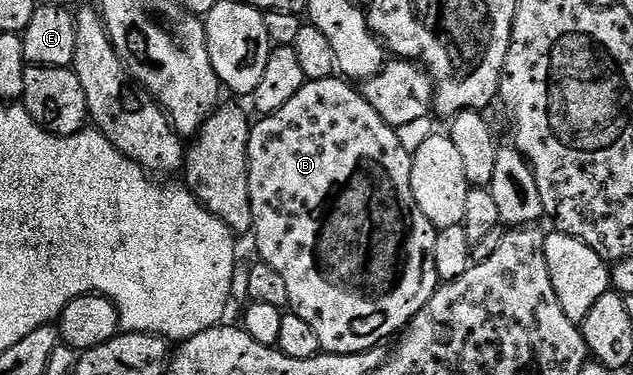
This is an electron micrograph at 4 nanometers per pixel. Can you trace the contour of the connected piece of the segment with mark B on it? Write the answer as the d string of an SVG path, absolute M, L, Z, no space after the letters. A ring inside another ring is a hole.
M344 78L309 80L304 83L302 90L298 90L298 94L294 94L294 98L290 98L290 102L286 102L286 106L282 106L282 110L274 110L274 114L269 116L260 116L253 123L248 147L250 206L254 210L250 236L256 239L256 252L260 255L257 257L286 282L288 308L314 329L321 352L354 354L377 347L384 342L380 340L387 336L395 337L407 328L418 310L422 310L422 306L426 306L426 302L430 302L435 294L438 281L434 270L434 242L438 229L432 225L430 218L426 218L426 214L422 214L422 210L418 210L418 202L414 202L414 190L410 186L411 173L411 155L402 150L396 129L382 122L382 118L378 118L378 110L366 102L363 91Z

